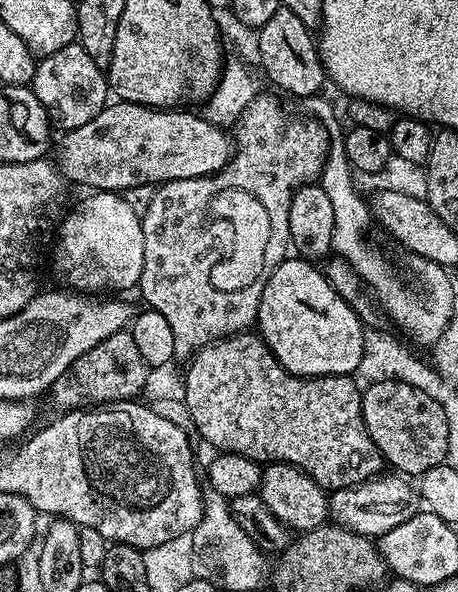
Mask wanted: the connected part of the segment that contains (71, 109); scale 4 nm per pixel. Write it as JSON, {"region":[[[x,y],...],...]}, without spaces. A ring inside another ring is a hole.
{"region":[[[79,41],[66,44],[66,48],[58,48],[58,52],[53,54],[43,55],[37,61],[30,85],[34,96],[42,100],[49,122],[60,132],[77,130],[90,124],[90,120],[94,120],[94,116],[98,116],[98,112],[102,112],[110,102],[105,71],[90,60],[86,48],[82,48]]]}

